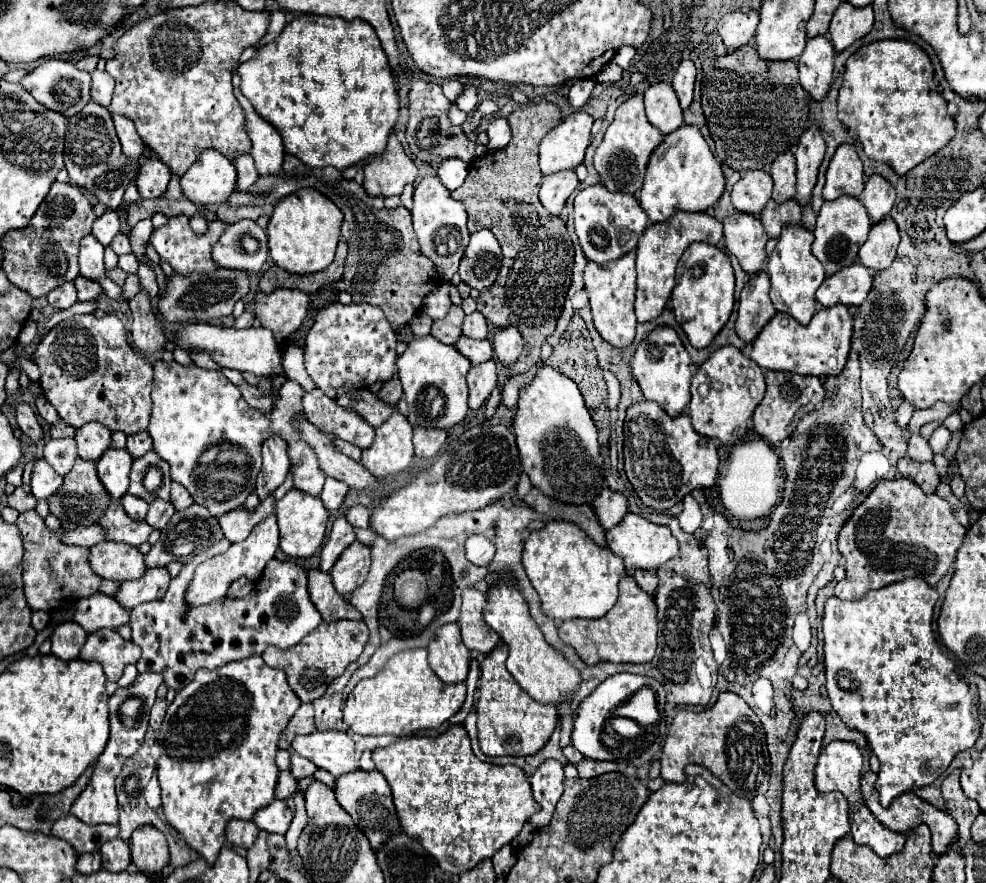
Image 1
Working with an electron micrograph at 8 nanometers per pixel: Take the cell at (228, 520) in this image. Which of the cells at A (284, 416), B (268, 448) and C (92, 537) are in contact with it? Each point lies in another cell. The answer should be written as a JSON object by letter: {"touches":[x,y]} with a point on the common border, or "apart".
{"A":{"touches":[229,511]},"B":{"touches":[267,495]},"C":"apart"}

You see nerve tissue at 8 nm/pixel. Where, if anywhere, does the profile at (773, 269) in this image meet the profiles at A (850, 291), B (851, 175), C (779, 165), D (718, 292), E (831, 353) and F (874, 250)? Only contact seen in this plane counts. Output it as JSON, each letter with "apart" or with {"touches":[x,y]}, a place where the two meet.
{"A":{"touches":[817,290]},"B":"apart","C":"apart","D":"apart","E":{"touches":[796,319]},"F":"apart"}

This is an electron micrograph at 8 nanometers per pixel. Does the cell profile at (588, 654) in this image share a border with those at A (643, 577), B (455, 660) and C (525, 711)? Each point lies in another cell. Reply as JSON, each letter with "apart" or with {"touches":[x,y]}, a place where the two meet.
{"A":{"touches":[641,587]},"B":"apart","C":"apart"}

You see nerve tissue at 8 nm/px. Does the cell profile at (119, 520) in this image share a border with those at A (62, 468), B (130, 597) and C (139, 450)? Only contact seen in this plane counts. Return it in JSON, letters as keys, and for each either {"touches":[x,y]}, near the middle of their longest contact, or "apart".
{"A":"apart","B":"apart","C":"apart"}

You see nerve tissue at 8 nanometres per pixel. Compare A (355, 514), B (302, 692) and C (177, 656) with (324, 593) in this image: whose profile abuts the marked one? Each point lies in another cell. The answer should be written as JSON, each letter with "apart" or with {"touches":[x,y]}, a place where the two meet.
{"A":"apart","B":{"touches":[342,619]},"C":{"touches":[311,598]}}

